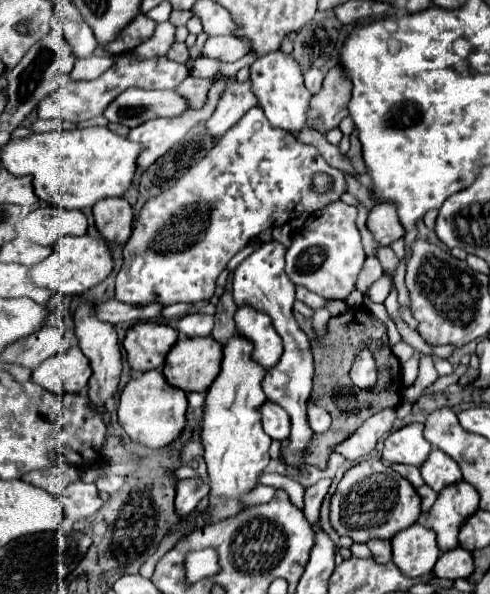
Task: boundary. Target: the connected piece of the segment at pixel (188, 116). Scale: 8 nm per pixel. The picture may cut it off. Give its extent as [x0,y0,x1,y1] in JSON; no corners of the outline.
[127,78,231,168]

